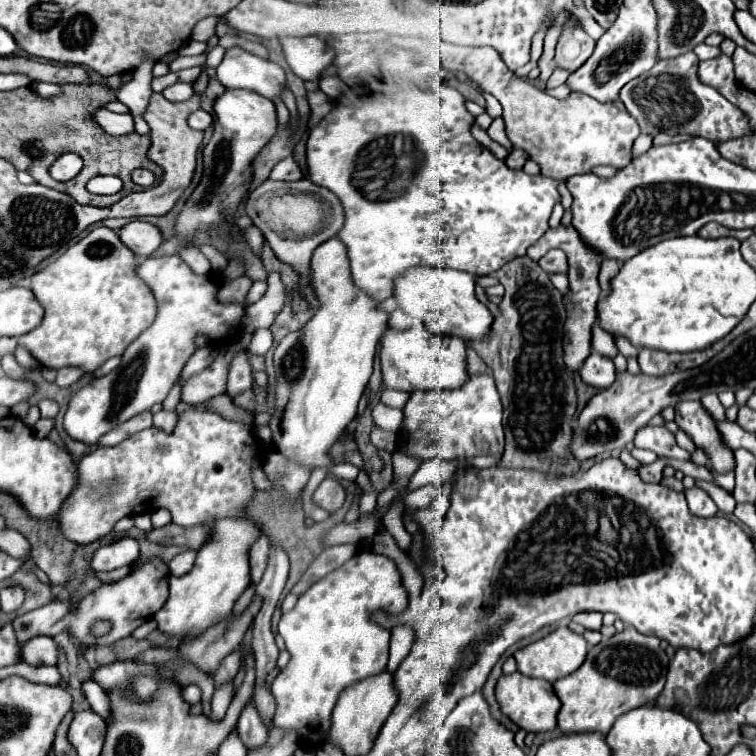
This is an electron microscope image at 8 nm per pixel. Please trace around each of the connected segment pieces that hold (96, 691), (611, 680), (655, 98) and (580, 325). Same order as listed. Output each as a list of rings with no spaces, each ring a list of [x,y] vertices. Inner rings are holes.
[[[87,680],[82,685],[82,690],[91,706],[108,724],[111,720],[110,702],[103,689],[93,680]]]
[[[631,626],[617,632],[607,642],[593,646],[587,660],[573,674],[553,682],[553,690],[561,700],[557,726],[565,734],[601,732],[605,736],[621,714],[655,702],[665,686],[667,664],[669,658],[655,636],[639,634]]]
[[[693,52],[681,54],[677,58],[659,60],[649,74],[641,74],[621,88],[621,100],[627,112],[639,122],[641,132],[647,134],[695,134],[707,140],[729,140],[749,134],[749,124],[745,114],[727,102],[715,88],[703,84],[697,78],[699,58]]]
[[[559,224],[557,228],[549,228],[533,246],[529,246],[527,256],[531,260],[539,260],[541,256],[547,254],[549,248],[559,248],[567,254],[569,258],[569,282],[571,282],[571,292],[565,298],[565,306],[567,306],[567,322],[565,322],[565,366],[575,372],[579,370],[581,362],[585,362],[585,358],[591,354],[591,326],[597,322],[597,300],[601,296],[601,288],[597,282],[597,274],[599,274],[599,266],[603,262],[603,254],[593,250],[589,244],[583,242],[583,238],[577,234],[577,230],[571,226],[563,226]]]

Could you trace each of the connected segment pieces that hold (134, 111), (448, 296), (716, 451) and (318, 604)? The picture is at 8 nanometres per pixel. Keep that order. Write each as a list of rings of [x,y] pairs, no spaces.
[[[153,62],[149,64],[141,64],[135,74],[133,74],[133,80],[129,80],[127,84],[123,84],[119,90],[117,90],[117,100],[123,102],[127,108],[129,108],[129,114],[133,116],[135,120],[135,132],[139,134],[149,134],[149,126],[147,122],[143,120],[143,112],[149,104],[149,98],[151,98],[151,68],[153,68]]]
[[[413,266],[393,282],[393,296],[405,314],[421,320],[433,334],[483,340],[489,334],[491,312],[475,298],[475,276],[461,270],[433,270],[433,266]]]
[[[679,402],[675,406],[677,426],[683,430],[697,448],[709,456],[709,468],[717,474],[727,474],[735,470],[733,448],[725,444],[713,416],[701,406],[701,402]]]
[[[367,548],[359,550],[343,566],[329,572],[319,582],[315,582],[305,594],[301,594],[295,608],[283,614],[279,620],[279,634],[285,640],[291,660],[271,682],[271,694],[277,700],[277,712],[273,724],[283,730],[293,730],[305,742],[307,740],[311,744],[325,742],[327,738],[323,736],[327,736],[331,730],[331,712],[339,692],[361,678],[379,674],[387,666],[389,632],[373,620],[373,614],[381,610],[389,616],[399,616],[407,610],[407,606],[409,606],[409,596],[401,582],[401,574],[395,562],[389,556],[377,554]]]

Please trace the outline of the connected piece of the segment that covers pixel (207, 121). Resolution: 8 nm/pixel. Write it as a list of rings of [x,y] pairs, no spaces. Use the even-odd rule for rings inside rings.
[[[195,110],[191,116],[189,116],[189,126],[191,128],[195,128],[195,130],[205,130],[207,126],[211,126],[211,122],[213,122],[213,118],[211,118],[211,114],[207,114],[205,110]]]

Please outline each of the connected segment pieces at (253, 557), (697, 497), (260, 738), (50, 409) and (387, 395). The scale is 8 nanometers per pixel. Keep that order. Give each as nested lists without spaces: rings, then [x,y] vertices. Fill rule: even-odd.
[[[261,534],[261,538],[251,546],[249,550],[249,564],[251,564],[251,582],[259,582],[265,566],[267,566],[267,550],[269,550],[269,540],[265,538],[265,534]]]
[[[693,486],[693,488],[687,488],[683,490],[685,492],[685,498],[687,498],[687,504],[689,504],[689,510],[697,516],[713,516],[719,512],[719,508],[715,506],[715,502],[711,500],[711,496],[701,490],[699,486]]]
[[[247,702],[245,708],[241,710],[241,716],[237,720],[235,730],[247,748],[257,748],[257,746],[265,744],[267,728],[263,726],[263,722],[257,714],[257,708],[251,702]]]
[[[41,400],[39,410],[41,410],[41,418],[55,418],[59,412],[59,406],[53,400]]]
[[[383,388],[381,392],[381,402],[387,404],[387,406],[393,406],[393,408],[403,408],[407,404],[411,394],[407,392],[401,392],[401,390],[393,390],[393,388]]]

